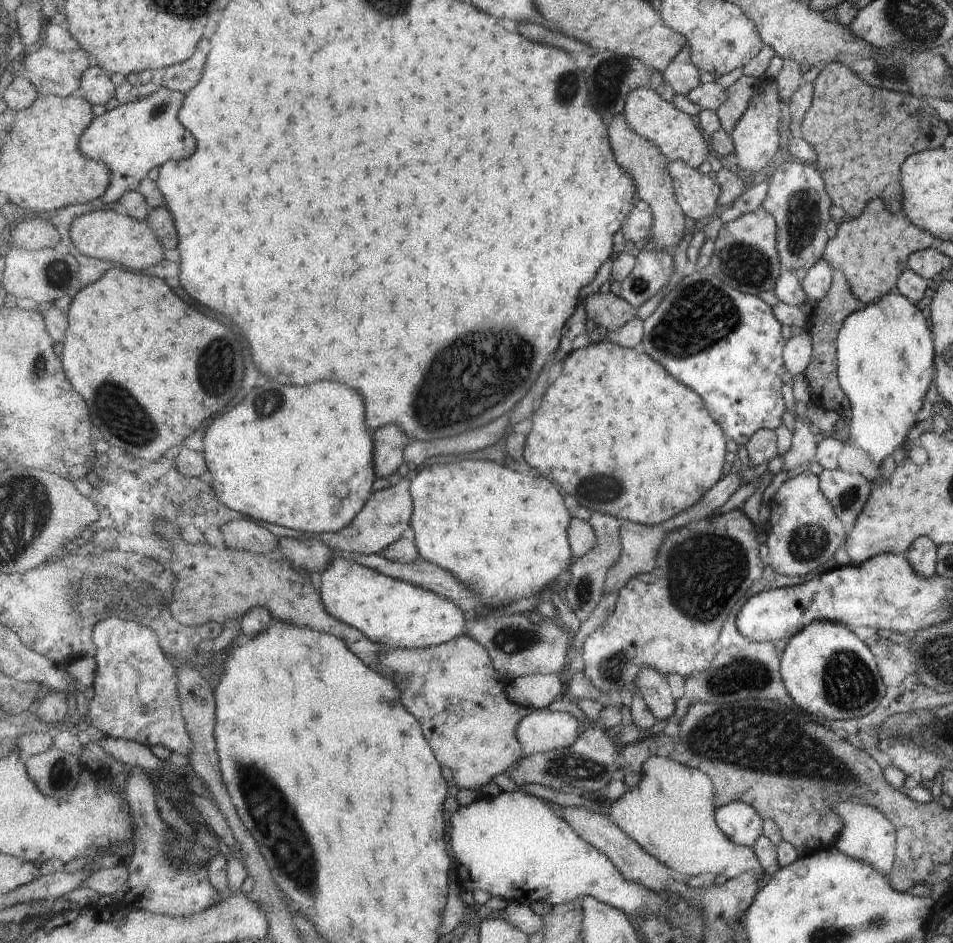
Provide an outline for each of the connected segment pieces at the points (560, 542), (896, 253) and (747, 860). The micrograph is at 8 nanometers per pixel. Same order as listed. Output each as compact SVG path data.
M443 459L443 462L435 463L433 462L431 465L424 467L421 469L417 476L415 476L415 480L411 482L410 486L410 492L413 494L413 504L414 504L414 512L413 512L413 522L411 522L411 526L413 526L413 530L417 531L417 538L414 539L417 545L417 550L419 550L420 558L425 560L425 562L430 562L431 564L435 564L435 566L439 566L439 568L443 568L443 570L447 570L447 572L451 572L457 580L461 580L463 584L467 584L468 587L471 587L471 590L475 591L475 599L478 601L478 603L483 602L483 604L494 604L494 600L496 603L499 602L499 600L510 600L511 602L515 602L518 599L521 598L530 598L531 601L533 601L533 596L539 596L539 592L543 592L543 588L546 590L547 594L547 588L551 589L554 588L557 583L557 576L561 574L561 572L566 572L570 570L570 566L575 561L575 558L572 553L572 542L570 541L569 536L569 529L570 525L572 524L572 516L571 512L569 512L569 508L567 508L567 505L565 504L565 498L563 498L563 494L559 492L560 487L556 485L556 483L551 482L549 479L546 479L545 477L540 477L539 475L535 476L527 476L527 474L521 474L521 471L516 472L515 470L511 470L511 468L508 468L507 465L501 463L497 464L497 462L485 462L485 460L460 460L458 462L450 462L446 459Z
M877 198L871 200L859 216L848 218L837 226L836 236L828 239L821 258L831 270L843 274L851 294L865 306L875 302L880 294L894 292L896 279L905 270L907 257L935 242L932 234L913 226L903 214L889 214Z
M651 757L643 765L641 785L616 800L609 816L649 854L661 860L684 880L696 874L723 876L726 880L751 872L764 881L760 863L750 847L730 840L715 823L712 781L708 775L680 762Z

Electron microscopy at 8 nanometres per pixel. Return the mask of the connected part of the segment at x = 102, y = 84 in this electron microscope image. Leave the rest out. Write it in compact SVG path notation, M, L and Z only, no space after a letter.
M96 64L89 67L81 78L80 94L93 104L107 104L117 92L117 88L115 88L115 84L109 75Z

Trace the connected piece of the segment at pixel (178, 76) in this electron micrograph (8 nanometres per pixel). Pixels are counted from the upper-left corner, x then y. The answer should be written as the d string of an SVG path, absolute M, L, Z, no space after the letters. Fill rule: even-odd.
M197 48L191 60L175 64L165 69L163 86L174 91L182 92L185 95L201 82L205 64L207 64L207 54Z

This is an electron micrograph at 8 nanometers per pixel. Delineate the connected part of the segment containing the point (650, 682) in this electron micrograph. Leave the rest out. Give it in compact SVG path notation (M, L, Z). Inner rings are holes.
M645 666L639 674L638 689L658 720L668 722L674 719L676 698L673 696L668 676L663 676L651 666Z

